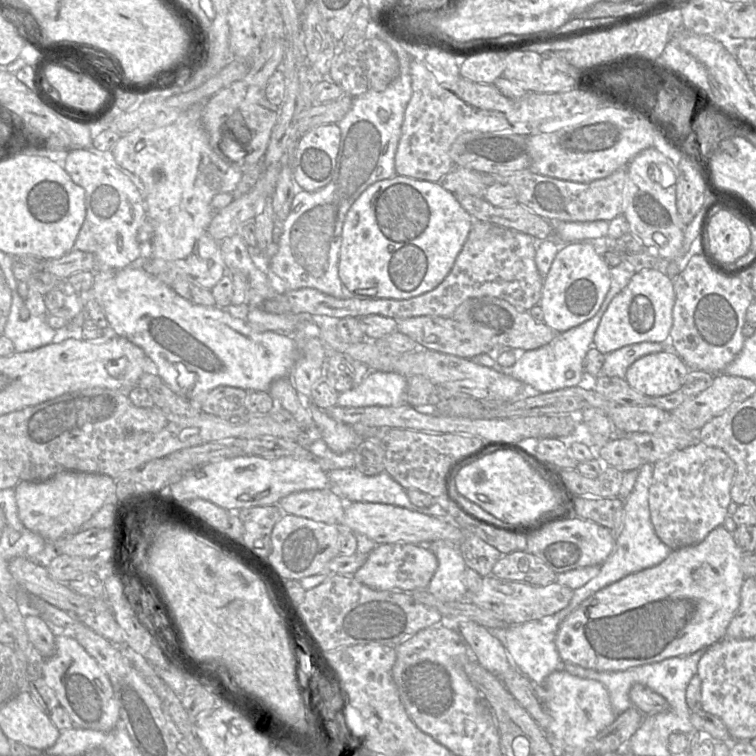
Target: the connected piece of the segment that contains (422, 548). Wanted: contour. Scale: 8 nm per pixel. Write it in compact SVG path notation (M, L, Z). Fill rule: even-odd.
M380 544L368 554L366 562L353 574L353 577L358 582L375 590L397 590L411 593L427 589L437 567L437 557L427 545Z

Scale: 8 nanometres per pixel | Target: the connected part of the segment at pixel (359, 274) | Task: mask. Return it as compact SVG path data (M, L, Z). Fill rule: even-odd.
M400 176L377 181L369 186L352 204L344 220L342 228L342 242L339 255L339 277L343 285L355 297L384 298L394 300L405 300L420 296L436 288L448 275L454 262L465 244L474 220L472 216L460 205L457 197L450 191L444 189L439 182L417 180L414 178Z

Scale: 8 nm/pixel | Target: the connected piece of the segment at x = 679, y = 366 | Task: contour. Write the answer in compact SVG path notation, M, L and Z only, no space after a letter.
M662 351L645 355L629 366L627 383L648 397L669 395L677 391L689 372L677 353Z

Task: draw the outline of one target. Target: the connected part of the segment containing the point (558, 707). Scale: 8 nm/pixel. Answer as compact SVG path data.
M567 671L551 673L536 691L551 716L547 739L558 752L584 749L617 717L607 688L598 680L582 678Z

